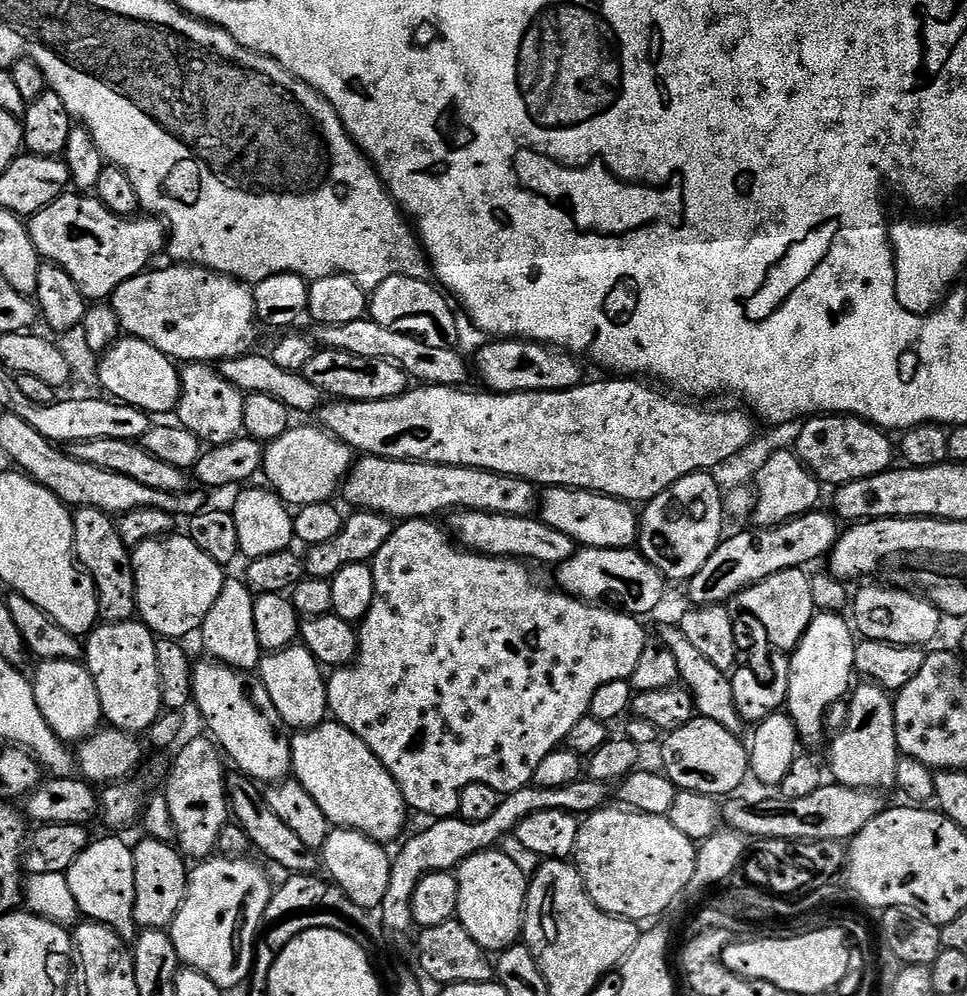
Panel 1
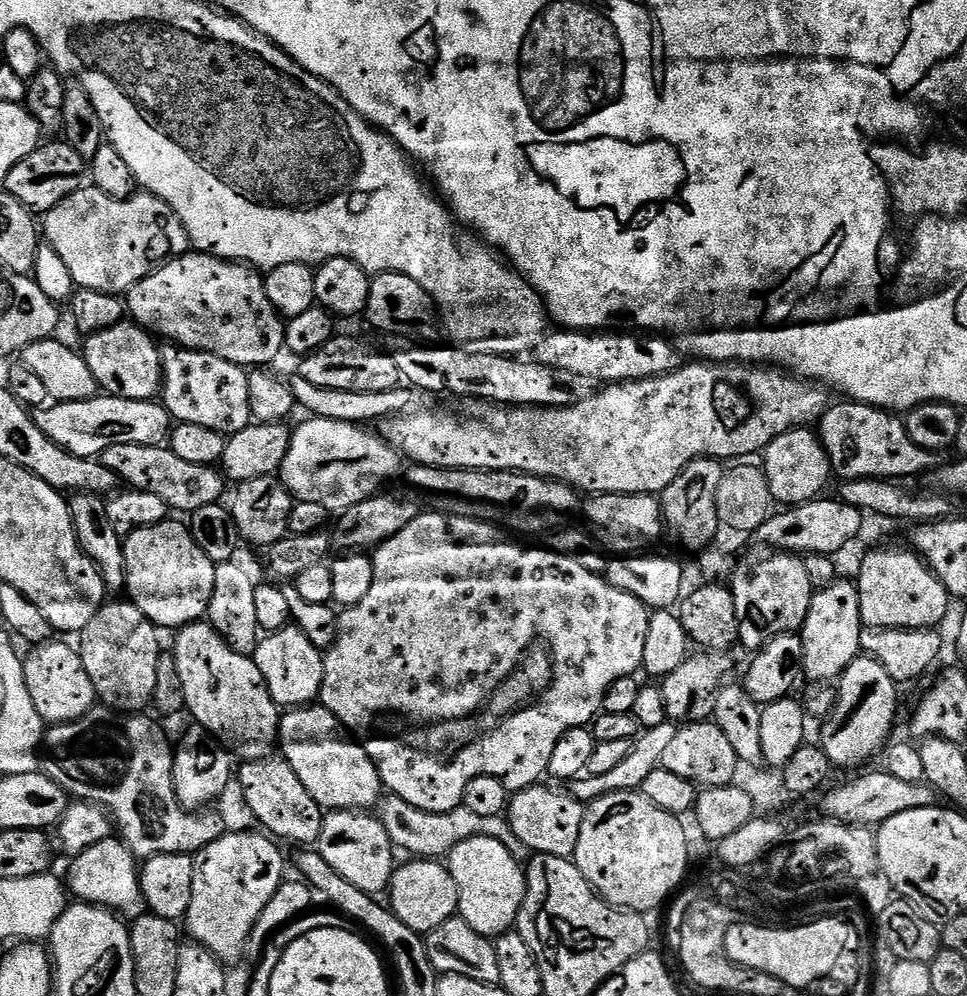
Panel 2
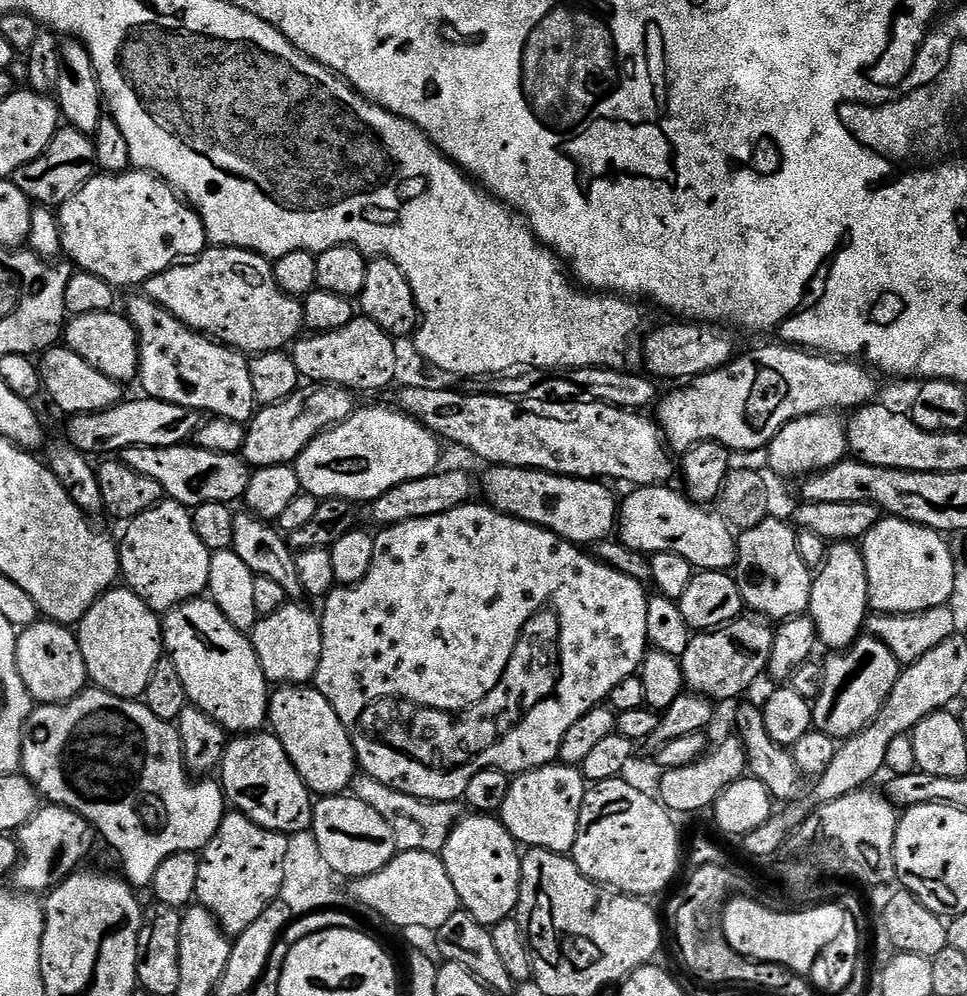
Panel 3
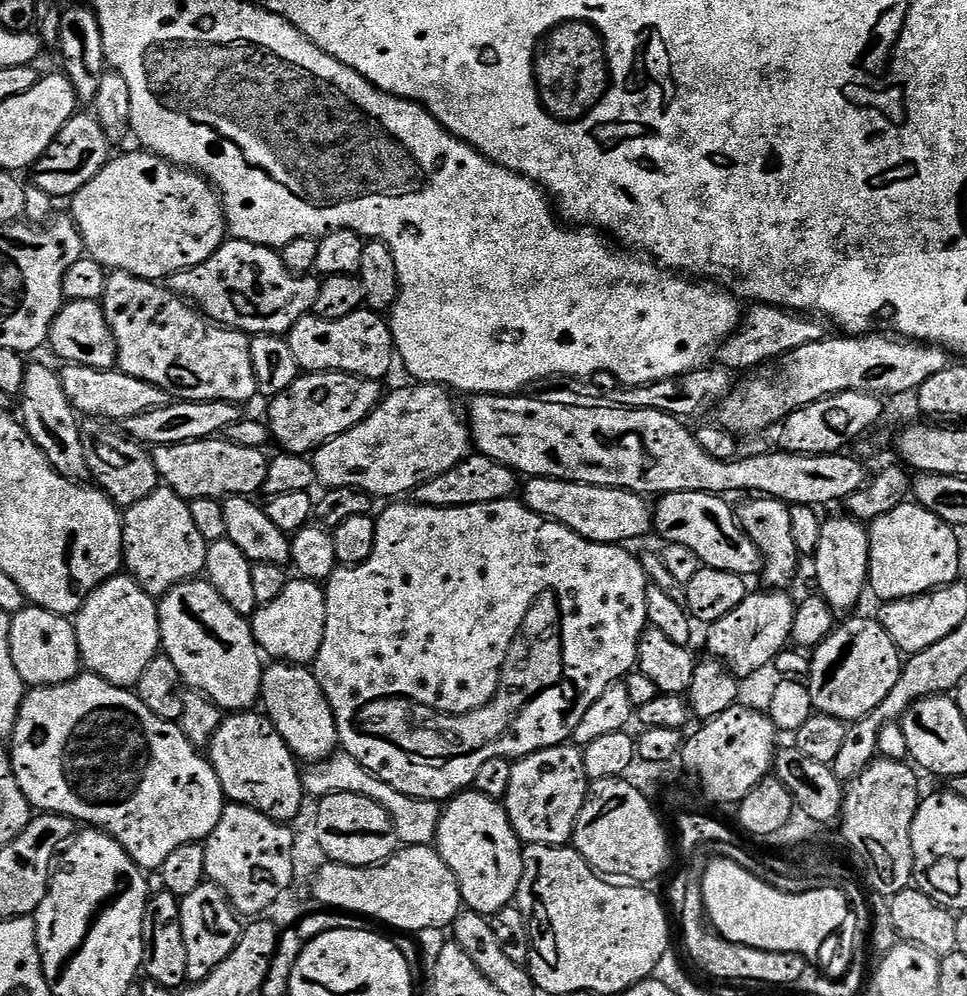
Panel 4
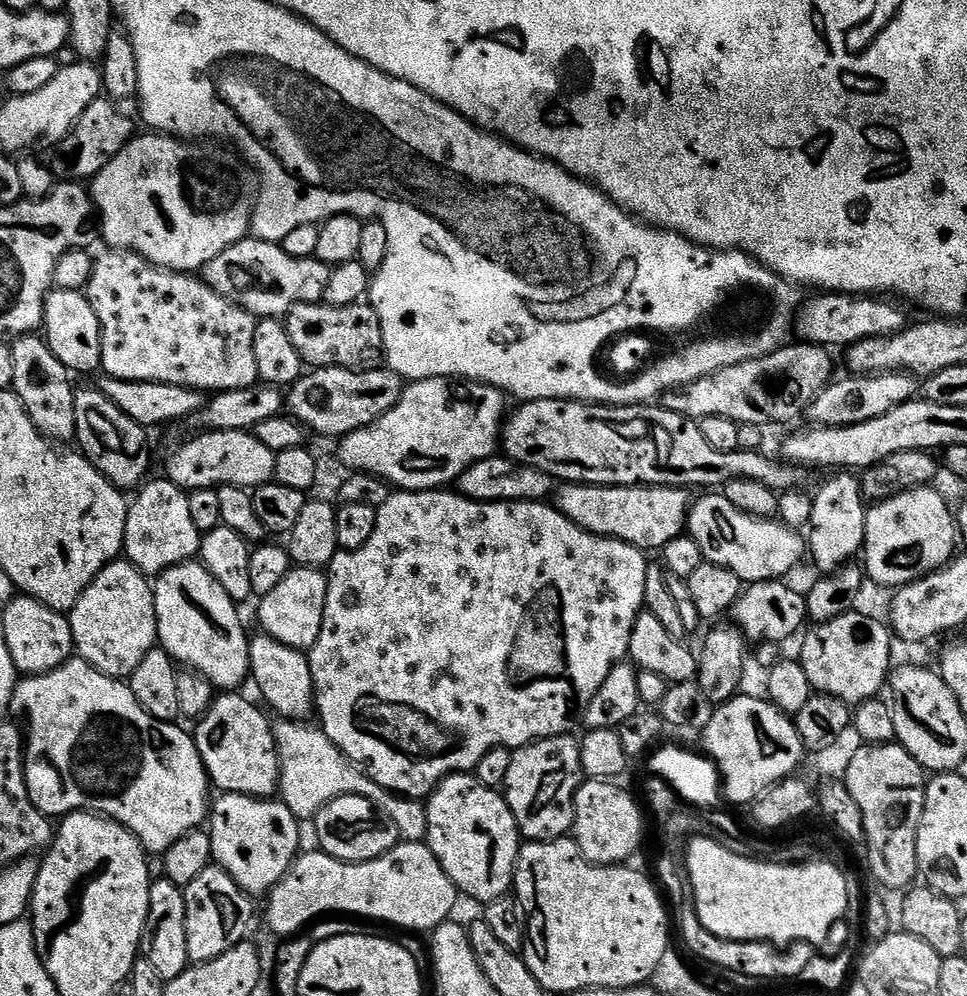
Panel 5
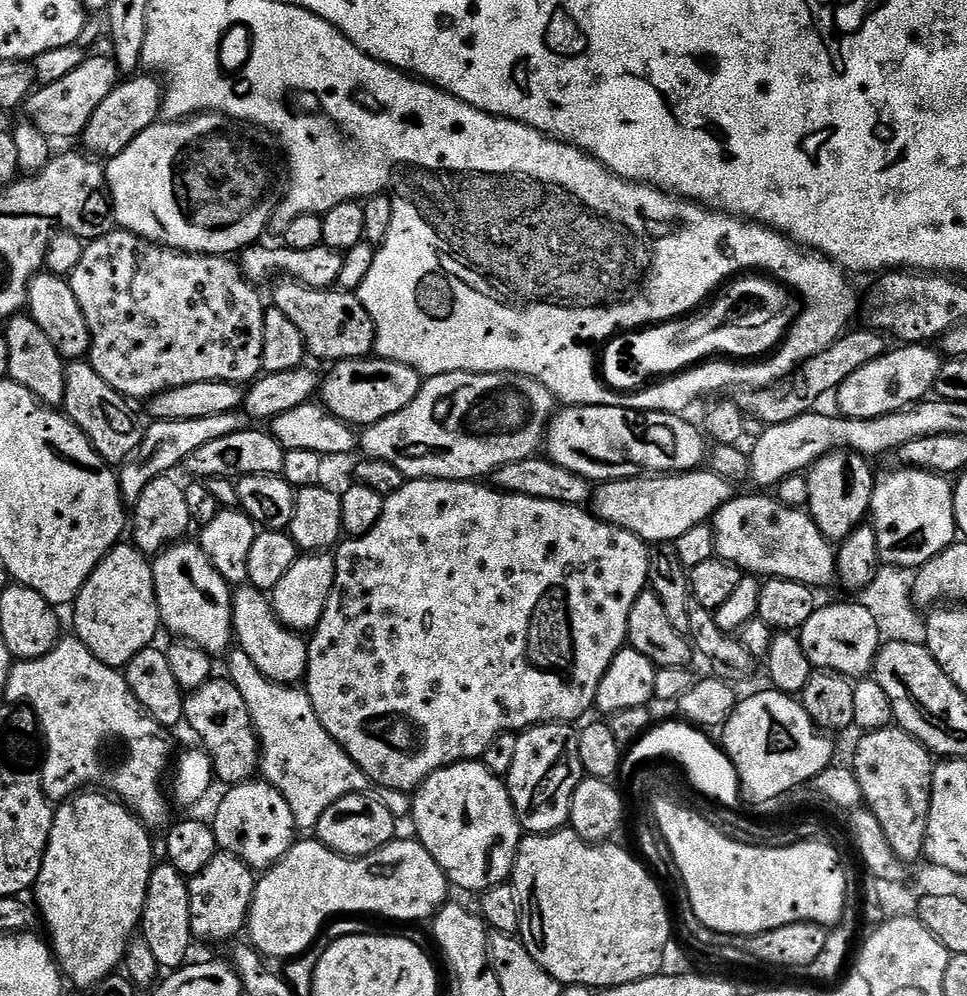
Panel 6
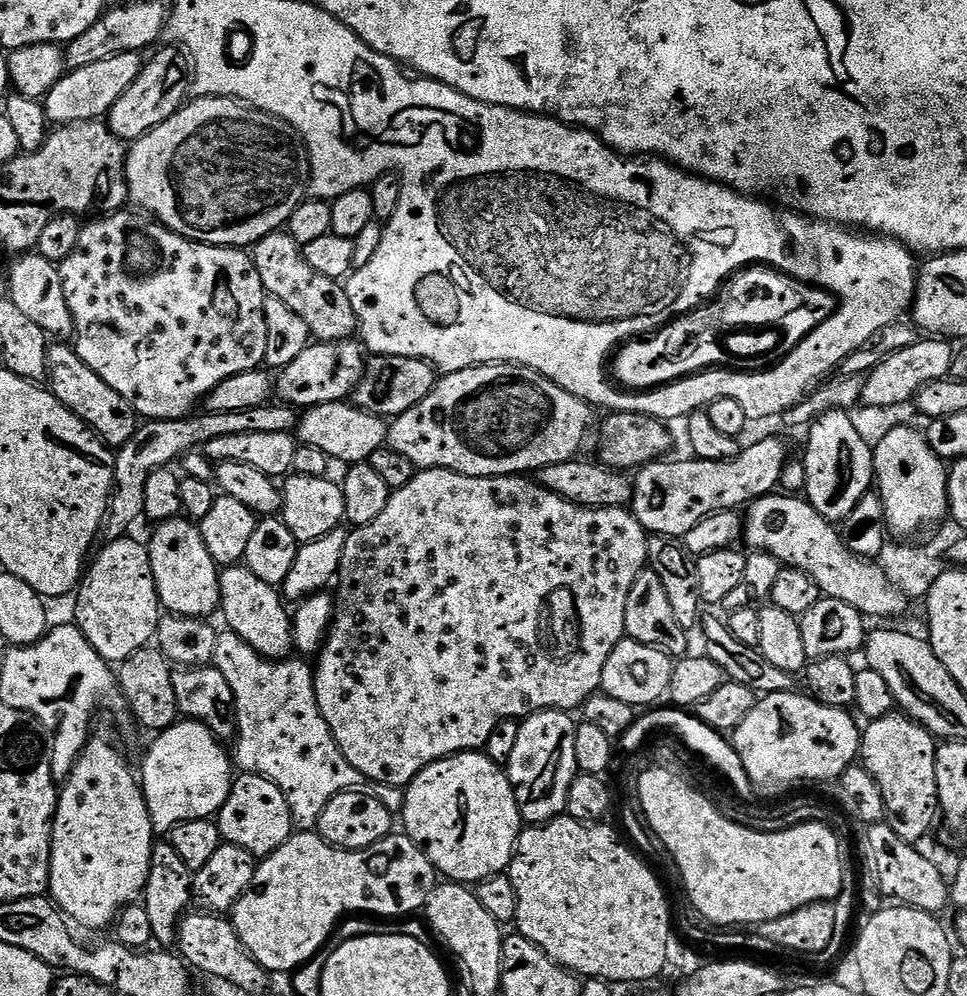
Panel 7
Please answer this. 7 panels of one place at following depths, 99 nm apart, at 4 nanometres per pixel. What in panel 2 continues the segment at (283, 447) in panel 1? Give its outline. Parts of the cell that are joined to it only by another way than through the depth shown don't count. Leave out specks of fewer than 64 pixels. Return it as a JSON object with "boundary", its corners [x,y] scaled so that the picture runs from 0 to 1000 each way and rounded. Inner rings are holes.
{"boundary":[[[332,418],[319,420],[315,426],[302,430],[300,452],[290,468],[287,481],[309,504],[329,504],[340,516],[351,516],[362,508],[370,508],[378,500],[390,497],[404,478],[414,474],[416,459],[408,450],[380,429],[338,422]]]}

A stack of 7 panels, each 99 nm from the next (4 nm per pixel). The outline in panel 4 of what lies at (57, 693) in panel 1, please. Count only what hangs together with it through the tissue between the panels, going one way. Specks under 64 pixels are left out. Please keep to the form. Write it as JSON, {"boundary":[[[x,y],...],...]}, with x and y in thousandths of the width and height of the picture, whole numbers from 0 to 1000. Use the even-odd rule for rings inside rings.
{"boundary":[[[27,608],[17,615],[8,624],[8,644],[10,645],[10,661],[14,665],[14,673],[33,691],[60,689],[64,685],[72,685],[78,679],[84,678],[85,664],[81,653],[78,626],[71,619],[61,618],[47,610]]]}

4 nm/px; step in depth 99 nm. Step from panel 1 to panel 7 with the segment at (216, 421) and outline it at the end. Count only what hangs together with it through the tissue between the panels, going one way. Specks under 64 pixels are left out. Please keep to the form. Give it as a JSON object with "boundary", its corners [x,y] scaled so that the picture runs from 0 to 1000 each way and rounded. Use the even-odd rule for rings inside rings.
{"boundary":[[[125,211],[96,220],[96,225],[88,224],[83,230],[81,247],[77,247],[77,255],[61,265],[64,279],[64,292],[68,295],[68,307],[72,307],[74,327],[77,330],[77,348],[81,359],[115,388],[122,392],[130,404],[141,413],[142,419],[154,422],[189,422],[204,413],[203,405],[214,400],[219,393],[234,380],[242,380],[242,376],[266,372],[273,365],[275,355],[275,315],[273,314],[273,298],[271,279],[267,279],[265,264],[255,252],[246,249],[224,249],[221,245],[206,245],[203,241],[193,241],[183,233],[177,233],[170,225],[163,225],[156,217],[145,211]]]}

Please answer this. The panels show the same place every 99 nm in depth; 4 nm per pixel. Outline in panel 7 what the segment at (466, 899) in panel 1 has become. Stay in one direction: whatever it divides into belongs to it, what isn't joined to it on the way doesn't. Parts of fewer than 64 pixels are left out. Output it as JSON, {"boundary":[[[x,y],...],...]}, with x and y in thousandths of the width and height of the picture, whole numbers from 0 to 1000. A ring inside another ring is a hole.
{"boundary":[[[499,754],[476,755],[449,765],[432,776],[421,788],[418,797],[417,834],[441,857],[460,885],[491,890],[508,880],[524,877],[534,843],[540,834],[540,824],[529,786],[518,768],[511,766]]]}

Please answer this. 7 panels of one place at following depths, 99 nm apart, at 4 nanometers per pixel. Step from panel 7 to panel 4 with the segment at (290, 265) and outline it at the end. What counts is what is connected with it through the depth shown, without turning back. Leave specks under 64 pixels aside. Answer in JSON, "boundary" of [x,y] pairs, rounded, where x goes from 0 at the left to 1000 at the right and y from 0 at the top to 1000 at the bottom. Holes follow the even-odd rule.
{"boundary":[[[380,307],[349,321],[334,321],[326,315],[316,316],[298,332],[296,340],[314,376],[357,373],[380,382],[396,383],[397,377],[405,369],[405,361],[407,365],[404,324]]]}

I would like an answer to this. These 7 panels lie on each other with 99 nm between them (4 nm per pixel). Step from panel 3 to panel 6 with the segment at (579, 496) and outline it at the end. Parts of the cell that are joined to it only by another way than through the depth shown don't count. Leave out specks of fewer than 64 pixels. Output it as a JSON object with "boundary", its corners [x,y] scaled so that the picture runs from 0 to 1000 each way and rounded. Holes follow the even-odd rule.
{"boundary":[[[735,472],[667,476],[657,482],[631,482],[622,485],[615,491],[610,506],[615,517],[628,526],[646,530],[661,542],[677,548],[698,544],[705,540],[705,536],[709,536],[709,532],[718,532],[718,528],[733,525],[740,513],[757,502],[757,490],[758,483]]]}

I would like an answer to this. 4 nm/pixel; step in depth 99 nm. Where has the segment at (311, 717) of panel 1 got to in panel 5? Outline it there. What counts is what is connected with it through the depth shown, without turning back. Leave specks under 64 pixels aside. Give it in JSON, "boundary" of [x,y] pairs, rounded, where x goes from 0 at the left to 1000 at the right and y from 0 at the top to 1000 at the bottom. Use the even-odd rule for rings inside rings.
{"boundary":[[[303,569],[301,574],[279,592],[279,596],[268,599],[265,610],[265,618],[269,621],[268,634],[279,642],[285,643],[294,650],[308,651],[311,653],[321,653],[325,645],[329,645],[329,637],[333,637],[333,620],[337,612],[337,592],[339,591],[338,577],[329,570]]]}

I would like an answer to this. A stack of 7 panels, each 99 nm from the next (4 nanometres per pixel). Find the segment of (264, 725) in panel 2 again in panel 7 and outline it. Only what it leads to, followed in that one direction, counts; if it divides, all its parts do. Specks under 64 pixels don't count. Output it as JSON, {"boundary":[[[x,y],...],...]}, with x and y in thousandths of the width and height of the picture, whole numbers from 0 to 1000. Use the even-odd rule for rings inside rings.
{"boundary":[[[183,520],[171,522],[162,530],[165,531],[158,536],[157,543],[152,543],[151,549],[155,556],[155,568],[159,572],[166,611],[184,618],[219,620],[219,617],[224,617],[228,608],[228,574],[221,560],[217,560],[217,552],[213,552],[213,544],[209,544],[206,529],[193,520]]]}

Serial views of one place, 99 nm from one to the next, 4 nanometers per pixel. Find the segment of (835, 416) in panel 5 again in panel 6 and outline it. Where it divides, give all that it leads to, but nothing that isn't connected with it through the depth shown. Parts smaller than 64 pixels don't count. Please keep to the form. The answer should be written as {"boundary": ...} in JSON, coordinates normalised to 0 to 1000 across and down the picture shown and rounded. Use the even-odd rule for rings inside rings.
{"boundary":[[[954,345],[923,348],[904,363],[883,371],[865,391],[862,401],[869,409],[868,417],[874,422],[903,422],[952,405],[967,391],[973,364],[973,354],[967,348]]]}

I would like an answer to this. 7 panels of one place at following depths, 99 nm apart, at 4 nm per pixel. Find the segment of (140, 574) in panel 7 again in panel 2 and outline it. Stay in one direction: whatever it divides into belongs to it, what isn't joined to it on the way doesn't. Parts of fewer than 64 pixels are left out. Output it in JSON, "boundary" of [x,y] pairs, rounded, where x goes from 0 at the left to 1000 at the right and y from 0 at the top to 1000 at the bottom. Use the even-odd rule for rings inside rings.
{"boundary":[[[135,604],[128,606],[109,605],[107,610],[93,620],[93,629],[89,629],[81,637],[81,654],[85,661],[85,669],[89,669],[89,677],[93,677],[93,685],[97,685],[102,706],[125,717],[145,717],[149,710],[157,707],[159,684],[163,681],[163,661],[168,658],[165,639],[160,627],[156,627]]]}

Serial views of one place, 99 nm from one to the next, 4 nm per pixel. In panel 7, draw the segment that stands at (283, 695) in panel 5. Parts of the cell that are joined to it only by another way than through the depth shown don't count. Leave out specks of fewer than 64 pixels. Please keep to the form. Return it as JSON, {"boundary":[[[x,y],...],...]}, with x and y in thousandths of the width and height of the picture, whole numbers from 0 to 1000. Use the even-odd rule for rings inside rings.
{"boundary":[[[236,568],[228,574],[228,608],[235,630],[250,645],[263,649],[269,659],[277,663],[296,663],[303,658],[303,619],[297,614],[295,603],[284,589],[265,579],[255,568]]]}

